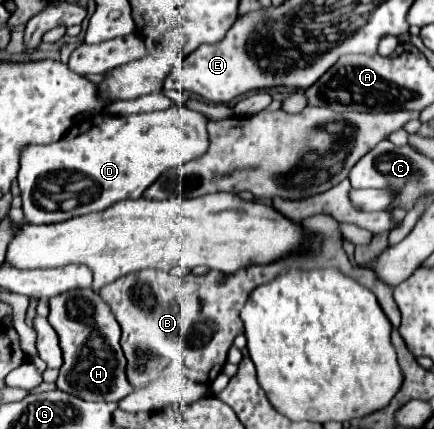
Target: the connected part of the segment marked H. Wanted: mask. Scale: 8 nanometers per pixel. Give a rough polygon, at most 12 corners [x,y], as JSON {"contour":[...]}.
{"contour":[[92,288],[50,298],[56,386],[92,402],[134,388],[120,326]]}

